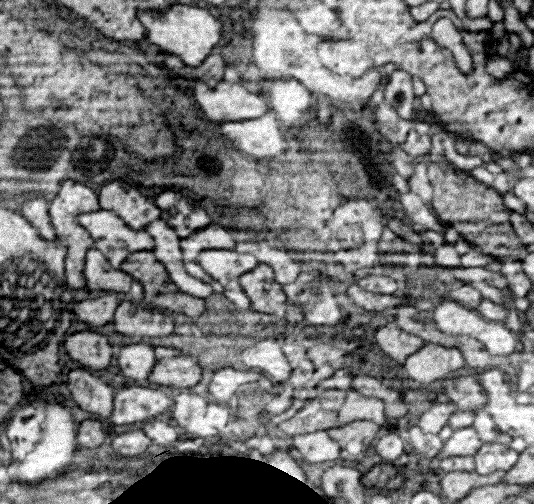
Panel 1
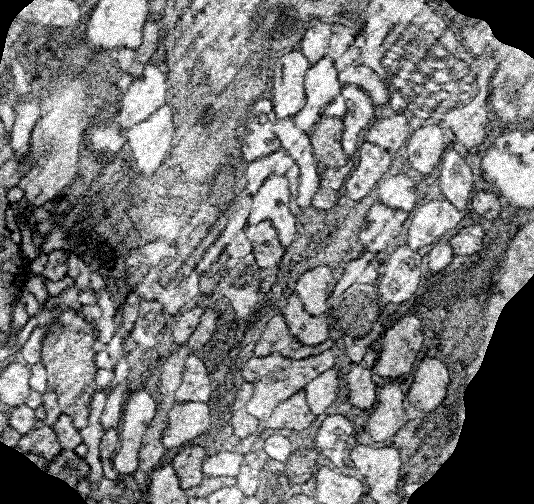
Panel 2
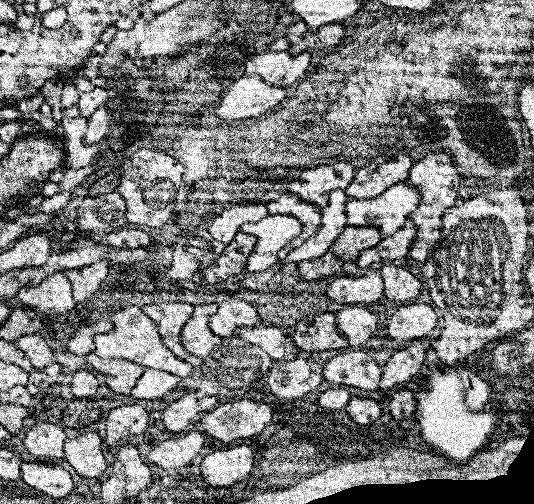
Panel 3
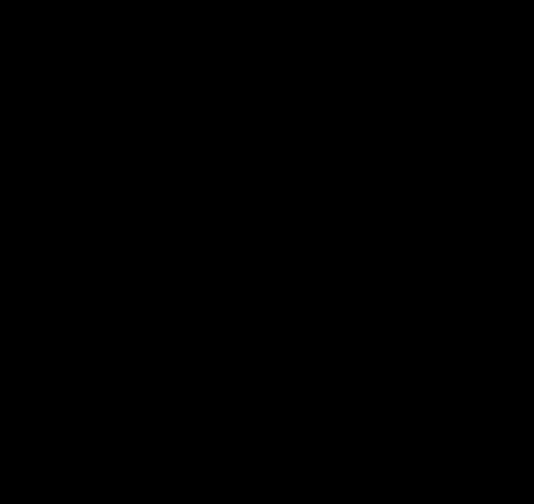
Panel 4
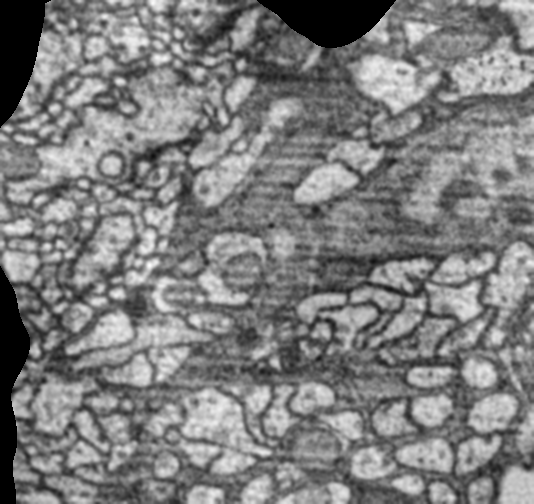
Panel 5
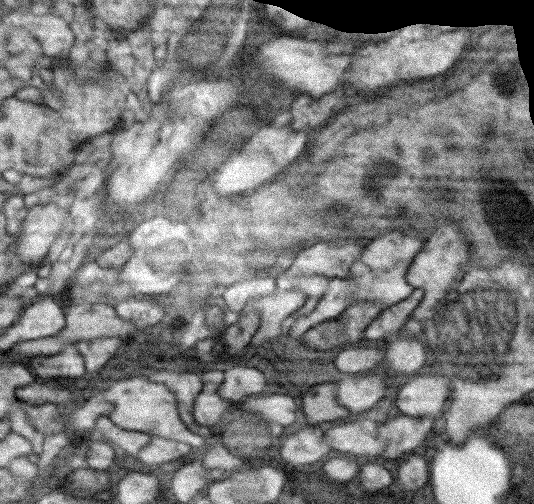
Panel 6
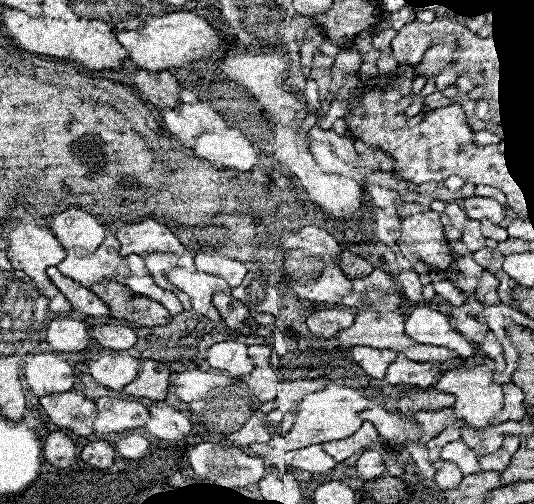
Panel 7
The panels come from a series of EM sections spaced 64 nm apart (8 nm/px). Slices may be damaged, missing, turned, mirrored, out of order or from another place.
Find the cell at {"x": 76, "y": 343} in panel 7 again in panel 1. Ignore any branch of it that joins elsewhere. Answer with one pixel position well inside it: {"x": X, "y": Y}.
{"x": 98, "y": 312}

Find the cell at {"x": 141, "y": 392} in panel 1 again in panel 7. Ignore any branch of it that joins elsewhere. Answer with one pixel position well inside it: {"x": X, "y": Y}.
{"x": 113, "y": 416}

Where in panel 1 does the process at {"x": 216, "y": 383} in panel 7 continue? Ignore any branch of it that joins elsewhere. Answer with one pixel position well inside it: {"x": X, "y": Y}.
{"x": 225, "y": 382}

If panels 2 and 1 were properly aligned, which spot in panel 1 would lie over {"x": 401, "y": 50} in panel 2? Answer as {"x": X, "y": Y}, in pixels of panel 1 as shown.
{"x": 30, "y": 271}

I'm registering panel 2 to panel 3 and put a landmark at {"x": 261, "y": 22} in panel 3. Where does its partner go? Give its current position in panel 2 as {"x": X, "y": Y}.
{"x": 97, "y": 88}

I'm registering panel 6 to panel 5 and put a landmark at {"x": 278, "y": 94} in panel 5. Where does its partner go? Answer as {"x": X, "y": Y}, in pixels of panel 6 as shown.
{"x": 200, "y": 80}

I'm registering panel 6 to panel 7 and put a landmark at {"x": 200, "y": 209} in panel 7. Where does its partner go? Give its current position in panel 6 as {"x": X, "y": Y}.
{"x": 268, "y": 234}

